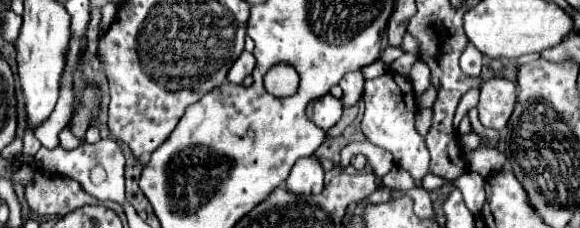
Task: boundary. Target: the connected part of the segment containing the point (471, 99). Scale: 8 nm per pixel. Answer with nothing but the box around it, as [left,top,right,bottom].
[453,89,479,132]

